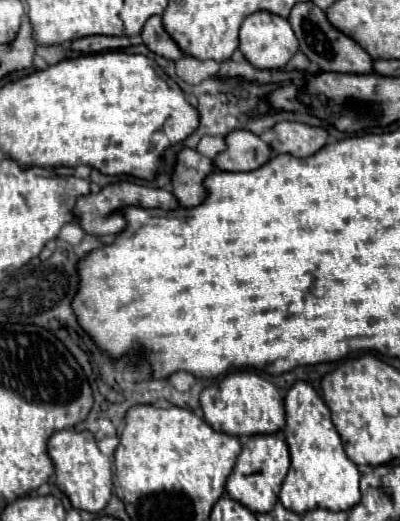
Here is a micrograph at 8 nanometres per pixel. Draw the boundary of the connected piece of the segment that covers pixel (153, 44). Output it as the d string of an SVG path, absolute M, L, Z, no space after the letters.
M151 16L145 22L145 26L141 30L141 40L151 52L155 52L159 56L165 56L169 60L179 60L179 58L185 56L179 50L179 46L171 40L171 36L165 32L165 28L161 24L161 16Z

